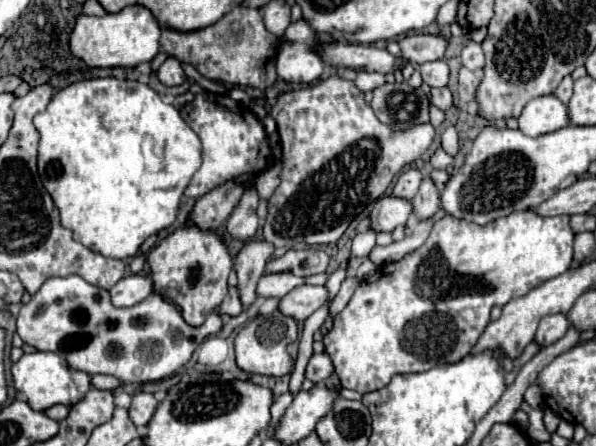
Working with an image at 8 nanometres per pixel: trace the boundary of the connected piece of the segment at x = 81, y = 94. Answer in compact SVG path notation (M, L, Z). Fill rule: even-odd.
M116 77L78 81L78 83L72 83L72 85L64 87L64 89L60 89L54 95L54 99L50 101L50 105L46 107L46 111L42 111L42 113L38 113L34 117L34 125L40 131L40 145L38 145L38 173L40 173L40 181L42 181L44 189L50 193L50 197L54 199L54 205L60 211L62 225L72 229L74 239L78 243L86 245L88 249L94 249L94 251L102 253L104 257L130 259L130 257L134 257L138 253L140 245L150 235L170 227L176 221L184 189L188 187L192 175L200 167L200 149L202 149L202 145L200 145L198 135L184 123L184 119L180 117L178 109L174 109L172 105L164 103L162 97L154 89L150 89L148 85L144 85L140 81L128 81L128 79L116 79Z

